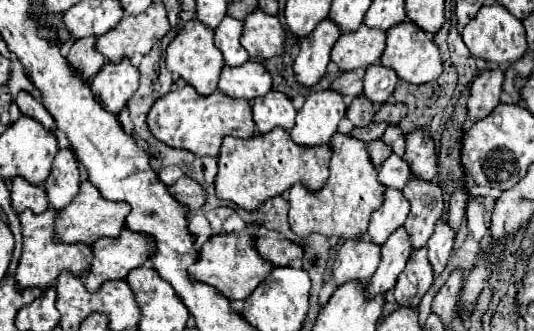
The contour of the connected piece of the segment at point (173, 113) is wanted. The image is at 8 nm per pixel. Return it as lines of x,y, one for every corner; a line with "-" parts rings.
188,83
172,89
164,97
156,99
148,113
150,131
168,143
170,147
182,147
192,151
194,155
216,155
220,151
220,143
226,135
248,139
254,135
254,119
252,107
244,99
232,99
222,91
214,91
210,95
200,95

